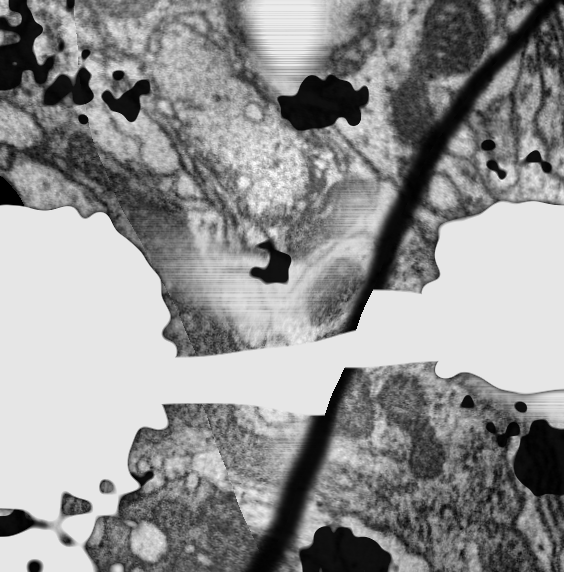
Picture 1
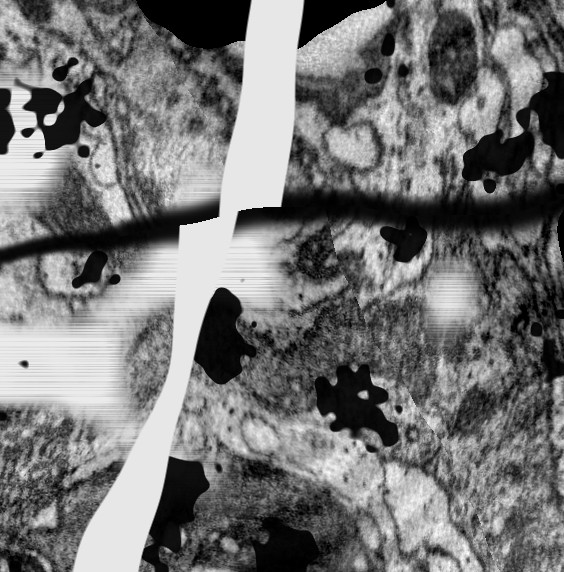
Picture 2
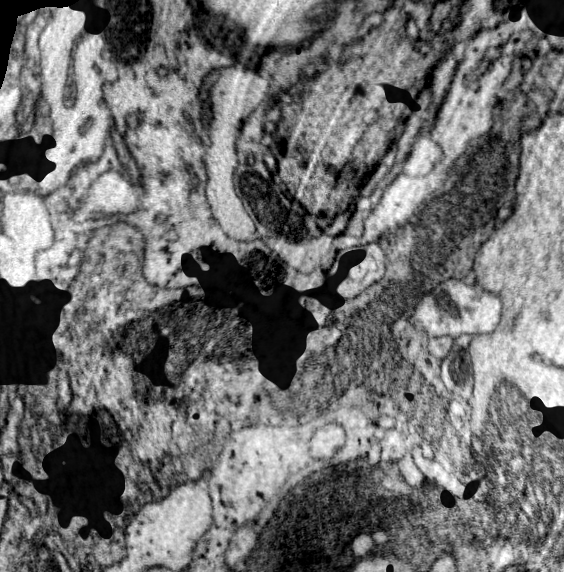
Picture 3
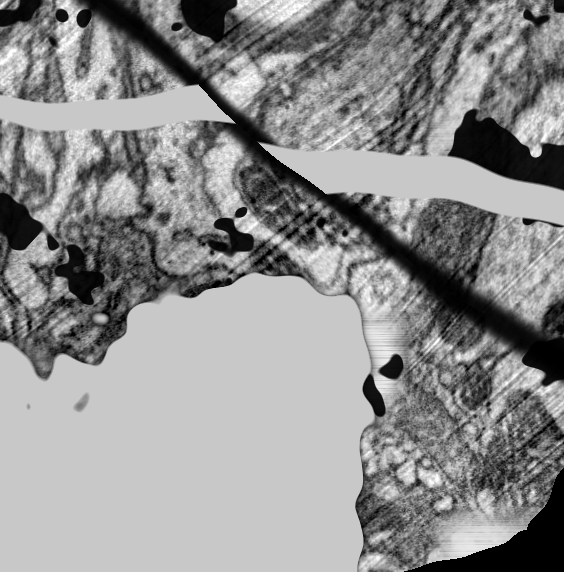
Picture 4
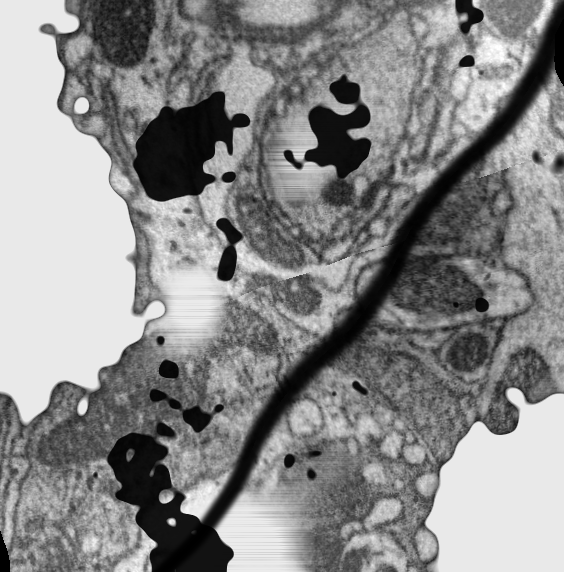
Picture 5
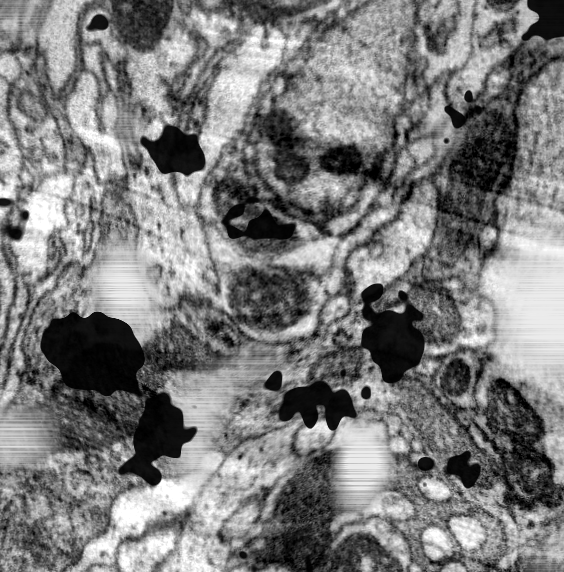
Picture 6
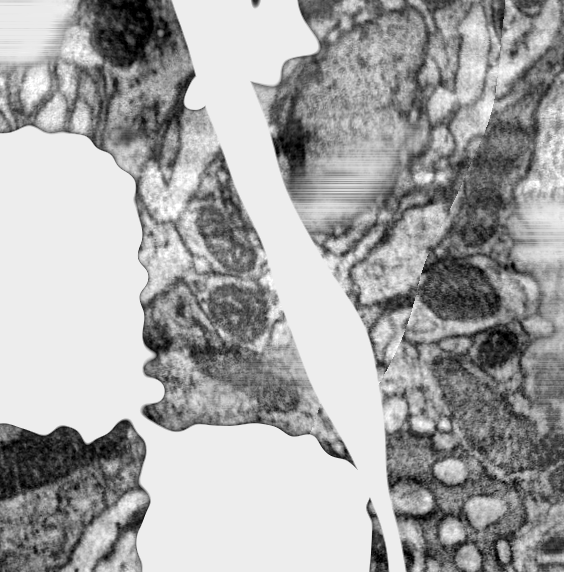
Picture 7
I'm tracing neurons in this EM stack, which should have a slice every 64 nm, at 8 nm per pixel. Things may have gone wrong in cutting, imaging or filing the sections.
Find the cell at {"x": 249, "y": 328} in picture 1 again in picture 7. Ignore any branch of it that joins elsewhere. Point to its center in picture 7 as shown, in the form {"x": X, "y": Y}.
{"x": 395, "y": 268}

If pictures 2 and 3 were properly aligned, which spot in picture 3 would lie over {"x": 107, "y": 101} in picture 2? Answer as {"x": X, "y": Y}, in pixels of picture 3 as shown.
{"x": 435, "y": 93}

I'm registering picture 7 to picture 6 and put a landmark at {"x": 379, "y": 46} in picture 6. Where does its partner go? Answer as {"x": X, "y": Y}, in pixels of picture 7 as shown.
{"x": 393, "y": 68}

